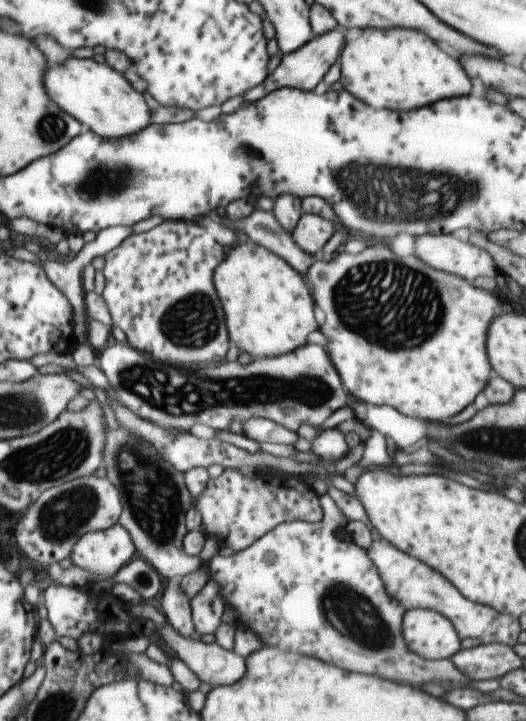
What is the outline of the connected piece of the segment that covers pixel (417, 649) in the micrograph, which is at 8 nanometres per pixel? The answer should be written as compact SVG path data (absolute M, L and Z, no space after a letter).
M409 609L401 621L409 652L425 660L450 659L461 646L455 627L433 609Z

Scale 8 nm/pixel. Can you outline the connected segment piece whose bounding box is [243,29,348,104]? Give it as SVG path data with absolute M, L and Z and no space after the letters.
M335 29L331 32L323 32L319 36L313 36L307 44L301 46L301 49L297 49L292 52L285 52L282 54L279 64L276 68L265 77L265 80L254 86L251 90L243 95L243 104L252 103L253 101L263 98L265 94L273 92L273 90L288 88L297 88L304 91L311 91L317 82L321 80L321 76L327 72L327 68L335 62L337 58L337 52L339 52L339 46L343 42L343 38L348 36L342 35Z

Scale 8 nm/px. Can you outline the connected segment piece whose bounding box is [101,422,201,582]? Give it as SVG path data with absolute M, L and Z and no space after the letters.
M119 422L116 425L116 429L105 426L107 438L104 441L107 446L101 467L105 469L105 477L121 492L121 526L131 535L138 556L150 564L163 581L177 582L183 575L195 572L201 564L197 555L185 554L182 547L182 538L186 533L185 512L193 504L183 472L177 472L169 462L165 462L153 446L123 430Z

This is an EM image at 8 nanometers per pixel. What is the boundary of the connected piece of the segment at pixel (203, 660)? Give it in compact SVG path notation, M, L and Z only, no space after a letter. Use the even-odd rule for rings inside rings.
M170 624L159 630L155 628L155 631L165 647L193 672L200 683L210 684L212 687L227 686L245 674L245 660L233 651L223 650L217 643L206 644L190 636L183 637L175 632Z

